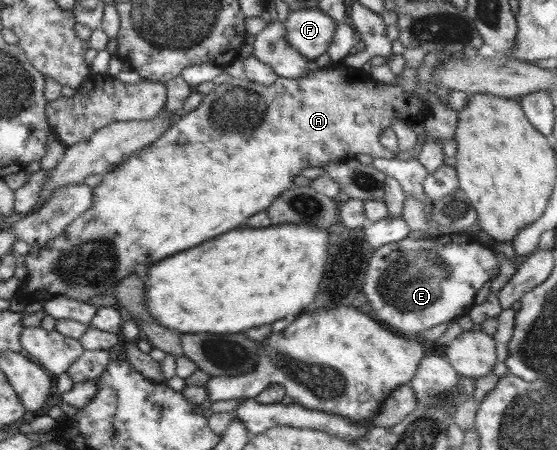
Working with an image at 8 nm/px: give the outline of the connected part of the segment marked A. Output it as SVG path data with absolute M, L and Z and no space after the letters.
M343 62L334 63L332 66L322 67L317 70L307 71L305 75L297 78L287 78L278 76L273 84L263 85L253 80L249 80L243 76L238 78L230 77L225 82L215 85L215 89L206 95L202 95L201 103L191 110L189 113L183 113L161 137L157 138L150 145L143 147L140 151L133 153L126 161L123 161L117 168L108 170L103 175L103 180L93 188L93 206L83 212L81 216L77 216L61 236L57 236L55 240L51 240L45 248L37 248L31 246L29 254L25 254L24 262L27 269L27 276L22 281L16 296L21 297L23 301L46 301L53 295L65 295L67 298L90 302L90 299L98 294L111 294L119 279L123 279L135 271L135 262L141 260L141 264L151 264L157 262L161 258L167 258L175 252L187 250L195 244L201 244L203 240L215 238L215 234L223 234L231 228L237 228L239 224L245 224L245 220L253 214L265 211L281 192L289 190L295 184L293 179L299 176L303 168L313 168L313 166L321 167L327 162L335 162L335 160L355 159L358 154L367 154L372 158L394 158L396 157L390 150L387 150L379 140L383 129L389 128L393 122L405 121L425 122L428 118L429 101L425 95L408 91L405 87L397 82L386 84L378 82L370 75L364 74L362 69L347 67Z

